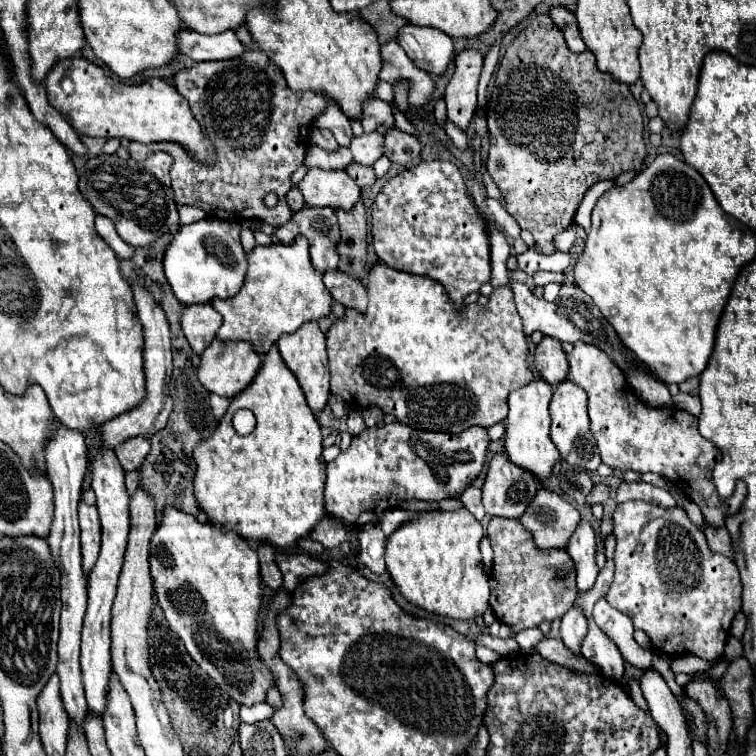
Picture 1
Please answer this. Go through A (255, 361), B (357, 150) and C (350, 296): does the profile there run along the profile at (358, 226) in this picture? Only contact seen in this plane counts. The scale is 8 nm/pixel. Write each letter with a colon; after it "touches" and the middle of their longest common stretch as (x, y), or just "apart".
A: apart
B: apart
C: touches (349, 274)

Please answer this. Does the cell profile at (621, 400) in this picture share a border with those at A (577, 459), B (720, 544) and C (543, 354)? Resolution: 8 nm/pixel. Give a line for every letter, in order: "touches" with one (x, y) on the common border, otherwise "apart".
A: touches (588, 417)
B: touches (714, 524)
C: touches (568, 367)

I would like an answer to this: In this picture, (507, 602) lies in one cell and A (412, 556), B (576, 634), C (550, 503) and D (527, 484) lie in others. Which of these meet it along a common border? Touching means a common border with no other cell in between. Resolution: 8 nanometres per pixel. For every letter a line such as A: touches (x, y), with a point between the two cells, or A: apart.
A: touches (489, 591)
B: touches (567, 611)
C: touches (535, 541)
D: touches (505, 517)

